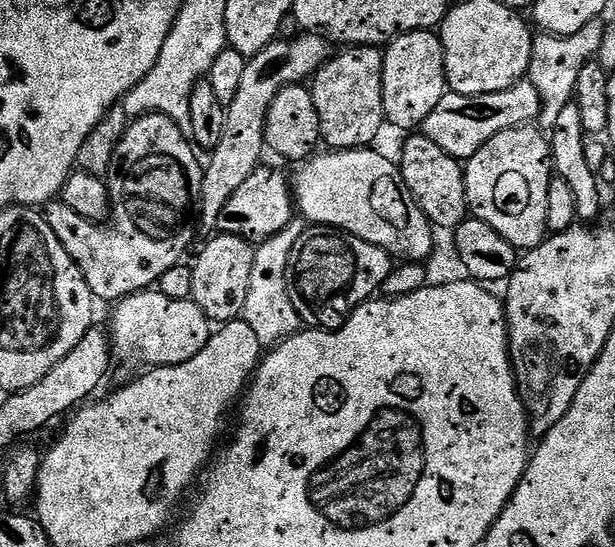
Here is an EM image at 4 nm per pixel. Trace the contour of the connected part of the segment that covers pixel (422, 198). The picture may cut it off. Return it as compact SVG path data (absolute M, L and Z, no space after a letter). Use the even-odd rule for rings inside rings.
M409 135L401 149L399 164L401 177L407 183L411 195L429 218L429 224L438 230L452 231L467 220L469 204L465 194L465 171L462 162L447 155L443 147L431 143L424 135Z

